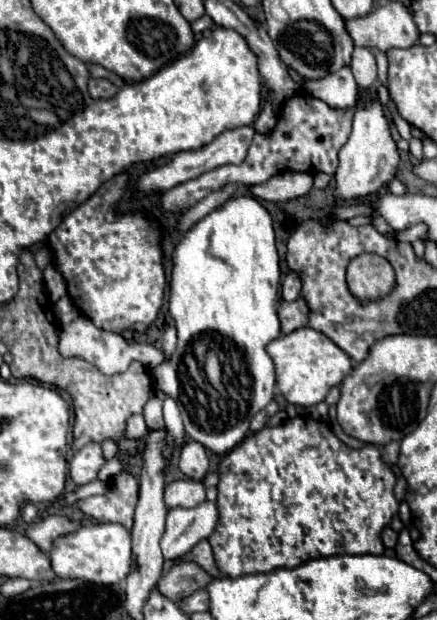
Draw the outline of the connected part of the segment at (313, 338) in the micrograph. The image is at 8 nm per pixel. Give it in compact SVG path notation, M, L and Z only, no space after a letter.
M303 326L291 334L279 336L273 342L267 344L267 354L271 356L275 364L275 374L277 374L277 388L285 396L289 404L297 406L315 406L325 400L327 392L333 386L339 386L341 380L353 370L351 358L337 348L325 334Z

